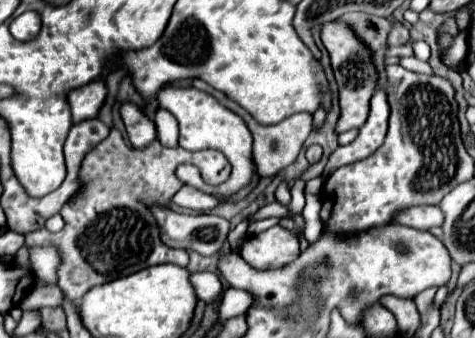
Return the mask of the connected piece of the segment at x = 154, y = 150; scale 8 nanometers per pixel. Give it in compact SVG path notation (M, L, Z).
M111 129L109 137L89 151L81 163L81 189L61 209L65 227L59 233L49 233L45 227L25 233L25 245L55 243L63 253L59 267L59 287L71 301L81 301L83 295L101 283L131 275L143 267L159 263L175 263L185 267L189 255L185 249L173 249L161 241L159 225L151 213L153 205L167 207L171 197L181 189L175 175L177 165L195 163L205 183L221 185L229 179L231 165L221 151L187 151L183 147L165 147L157 139L145 149L135 149L125 143L119 129Z

